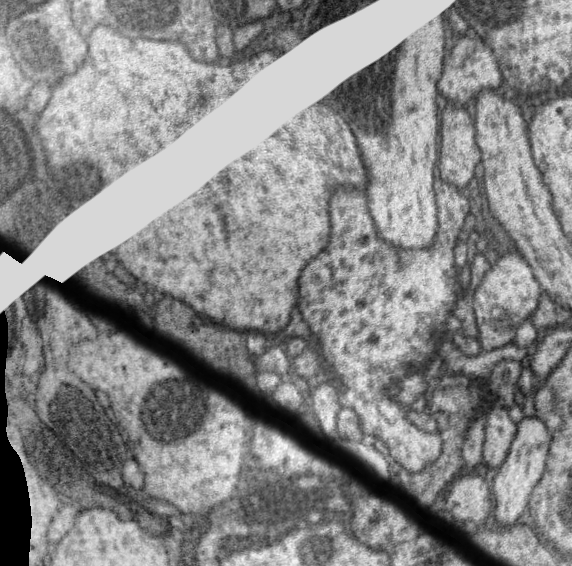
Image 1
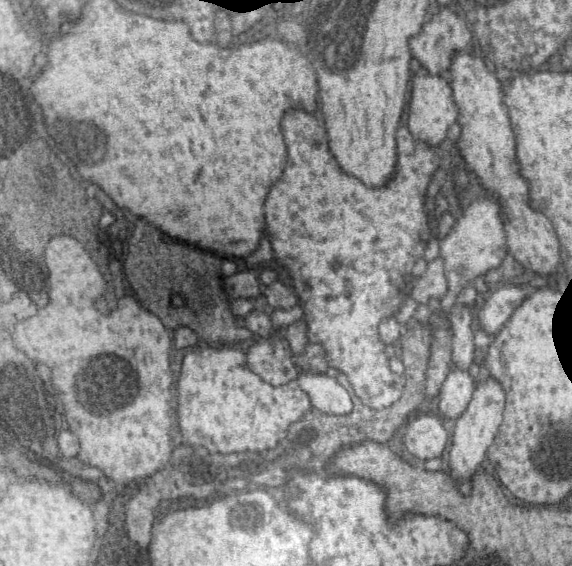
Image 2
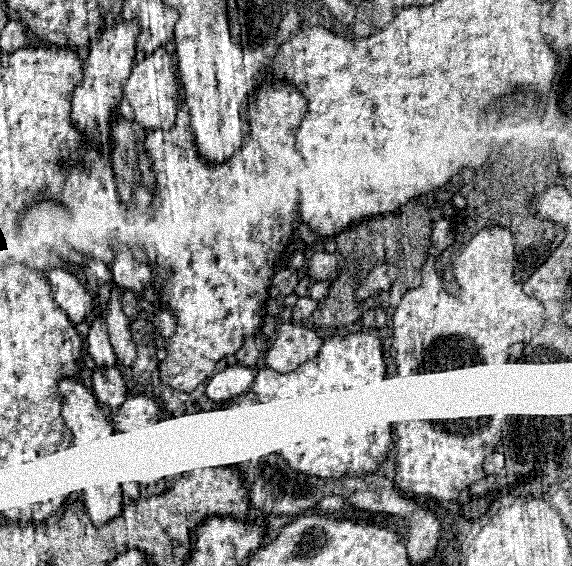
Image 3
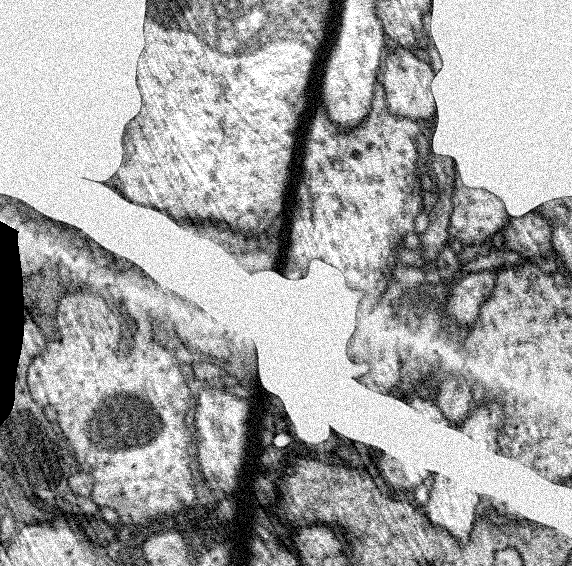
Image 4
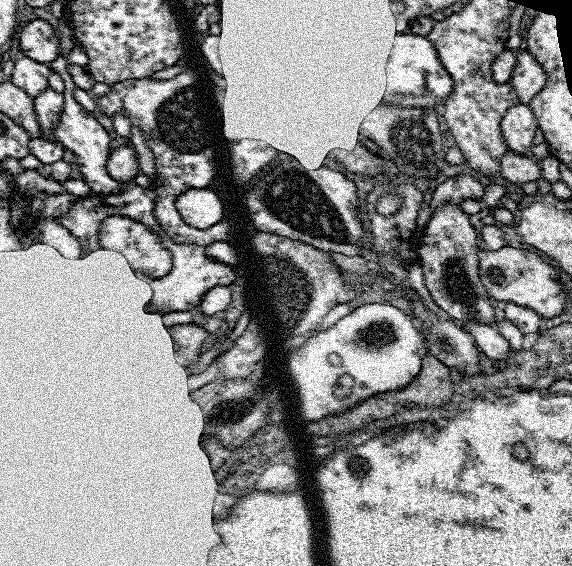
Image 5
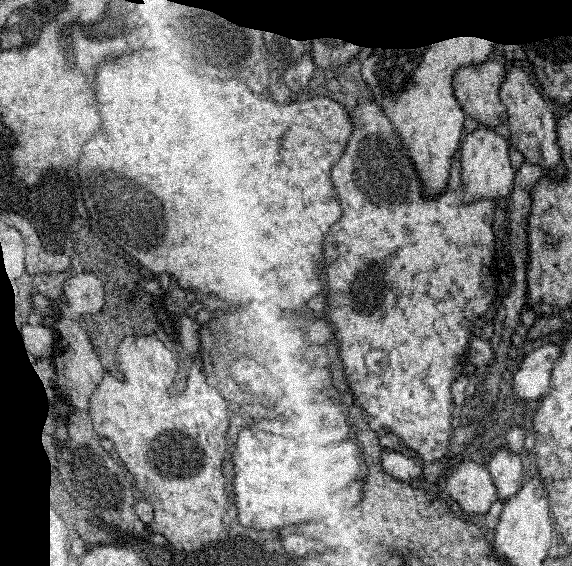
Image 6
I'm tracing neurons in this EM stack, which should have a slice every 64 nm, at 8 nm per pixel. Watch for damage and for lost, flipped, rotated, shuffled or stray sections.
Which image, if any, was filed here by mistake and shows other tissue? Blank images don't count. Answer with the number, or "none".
5

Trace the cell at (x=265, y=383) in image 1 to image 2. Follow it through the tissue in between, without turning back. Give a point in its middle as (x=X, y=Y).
(x=240, y=308)

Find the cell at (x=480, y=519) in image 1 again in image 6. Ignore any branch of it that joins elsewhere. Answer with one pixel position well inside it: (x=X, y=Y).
(x=472, y=485)

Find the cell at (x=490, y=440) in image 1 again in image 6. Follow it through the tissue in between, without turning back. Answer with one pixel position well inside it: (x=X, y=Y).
(x=507, y=470)

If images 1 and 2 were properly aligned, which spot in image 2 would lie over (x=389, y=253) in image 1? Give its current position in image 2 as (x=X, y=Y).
(x=351, y=192)

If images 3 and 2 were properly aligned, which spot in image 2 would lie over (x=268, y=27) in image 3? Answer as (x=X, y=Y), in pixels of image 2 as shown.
(x=316, y=44)

